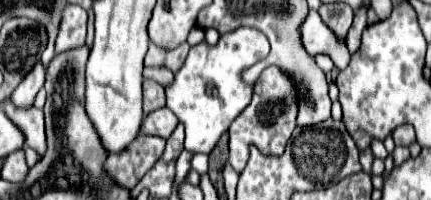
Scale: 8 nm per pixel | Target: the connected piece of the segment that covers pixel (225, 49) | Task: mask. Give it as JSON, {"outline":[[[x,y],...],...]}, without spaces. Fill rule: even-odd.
{"outline":[[[237,28],[235,32],[223,34],[215,46],[209,46],[207,42],[201,42],[189,50],[189,56],[181,70],[175,74],[173,84],[165,90],[167,92],[167,108],[183,122],[185,126],[185,150],[197,154],[209,154],[215,144],[219,142],[221,134],[229,128],[229,124],[249,106],[251,96],[253,96],[253,86],[243,80],[243,72],[251,68],[255,62],[263,60],[269,54],[269,40],[265,34],[253,28]]]}

